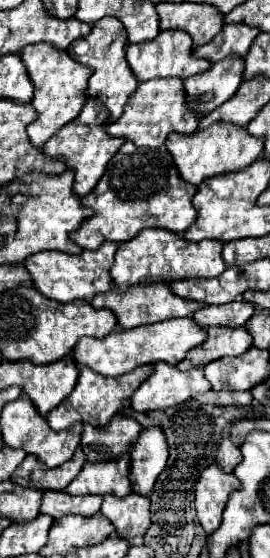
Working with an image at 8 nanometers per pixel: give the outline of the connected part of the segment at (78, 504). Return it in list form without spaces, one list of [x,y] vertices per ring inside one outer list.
[[[44,491],[40,513],[48,513],[54,519],[62,515],[96,515],[100,511],[102,497],[100,495],[84,495],[72,497],[66,491]]]

